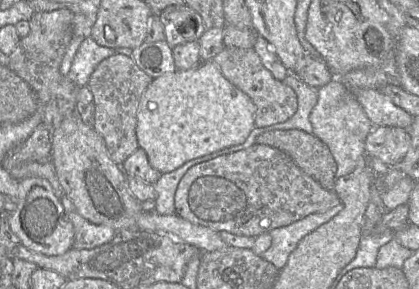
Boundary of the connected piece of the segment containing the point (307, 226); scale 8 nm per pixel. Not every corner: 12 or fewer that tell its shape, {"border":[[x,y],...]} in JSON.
{"border":[[341,204],[269,232],[261,257],[281,271],[300,240],[331,220]]}

